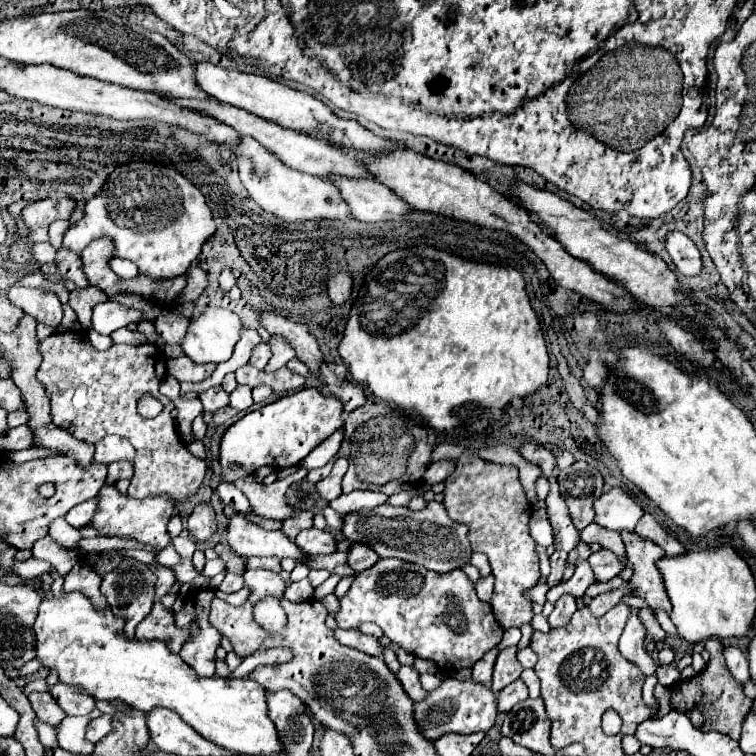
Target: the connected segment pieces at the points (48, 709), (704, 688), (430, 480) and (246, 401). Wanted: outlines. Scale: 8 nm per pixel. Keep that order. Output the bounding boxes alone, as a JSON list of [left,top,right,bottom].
[[27,691,65,725],[667,639,753,741],[423,461,455,485],[231,385,253,411]]

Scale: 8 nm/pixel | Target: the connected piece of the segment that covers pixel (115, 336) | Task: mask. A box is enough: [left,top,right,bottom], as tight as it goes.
[110,327,147,345]

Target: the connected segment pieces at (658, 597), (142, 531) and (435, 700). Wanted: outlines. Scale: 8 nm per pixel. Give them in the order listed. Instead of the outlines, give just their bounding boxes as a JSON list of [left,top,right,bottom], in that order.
[[621,531,671,613],[91,485,173,551],[415,677,497,741]]

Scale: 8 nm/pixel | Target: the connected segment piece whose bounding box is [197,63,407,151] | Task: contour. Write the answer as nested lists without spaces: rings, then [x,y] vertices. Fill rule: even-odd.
[[[197,63],[197,83],[211,97],[215,97],[227,105],[247,109],[249,113],[255,113],[257,117],[263,117],[277,125],[283,125],[285,129],[307,133],[313,139],[325,141],[329,145],[335,145],[335,147],[341,147],[347,151],[351,151],[351,149],[407,149],[403,143],[379,137],[373,131],[361,127],[353,119],[337,117],[321,99],[317,99],[305,91],[291,89],[283,83],[271,81],[269,77],[229,71],[229,69],[211,65],[211,63]]]

